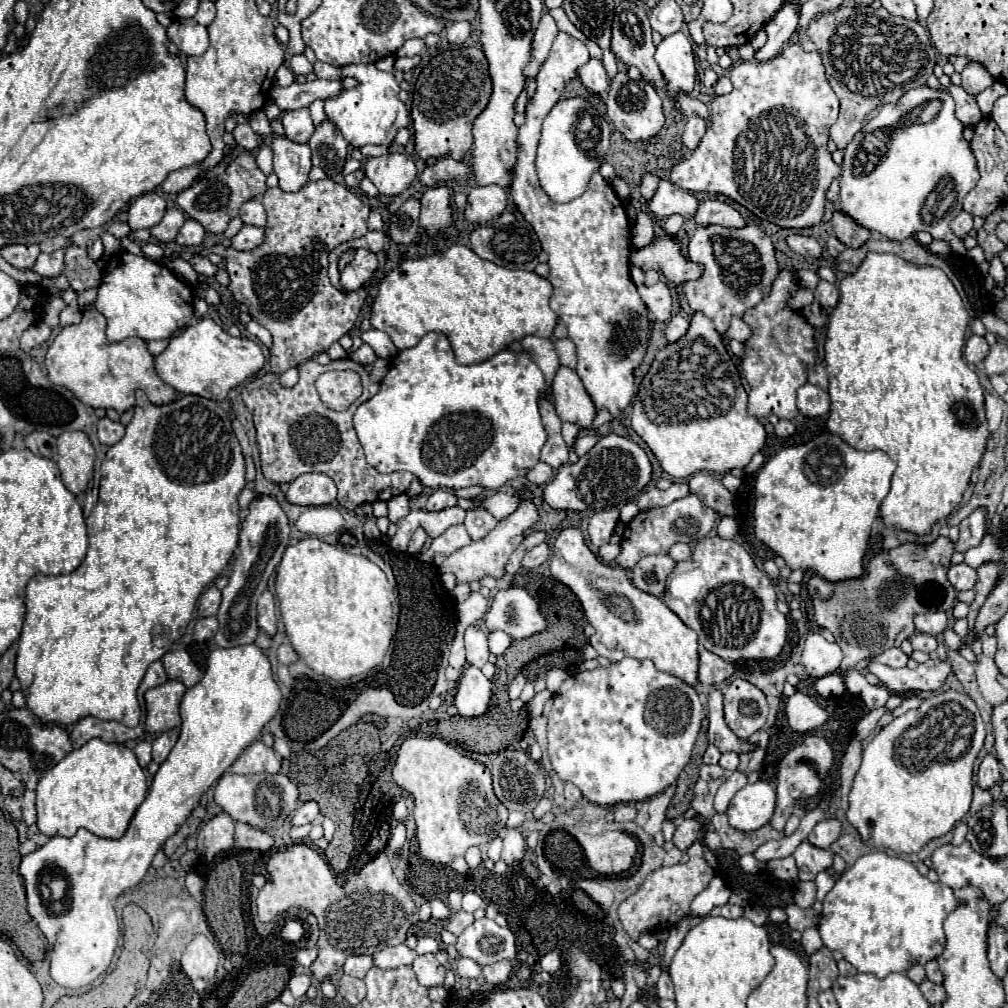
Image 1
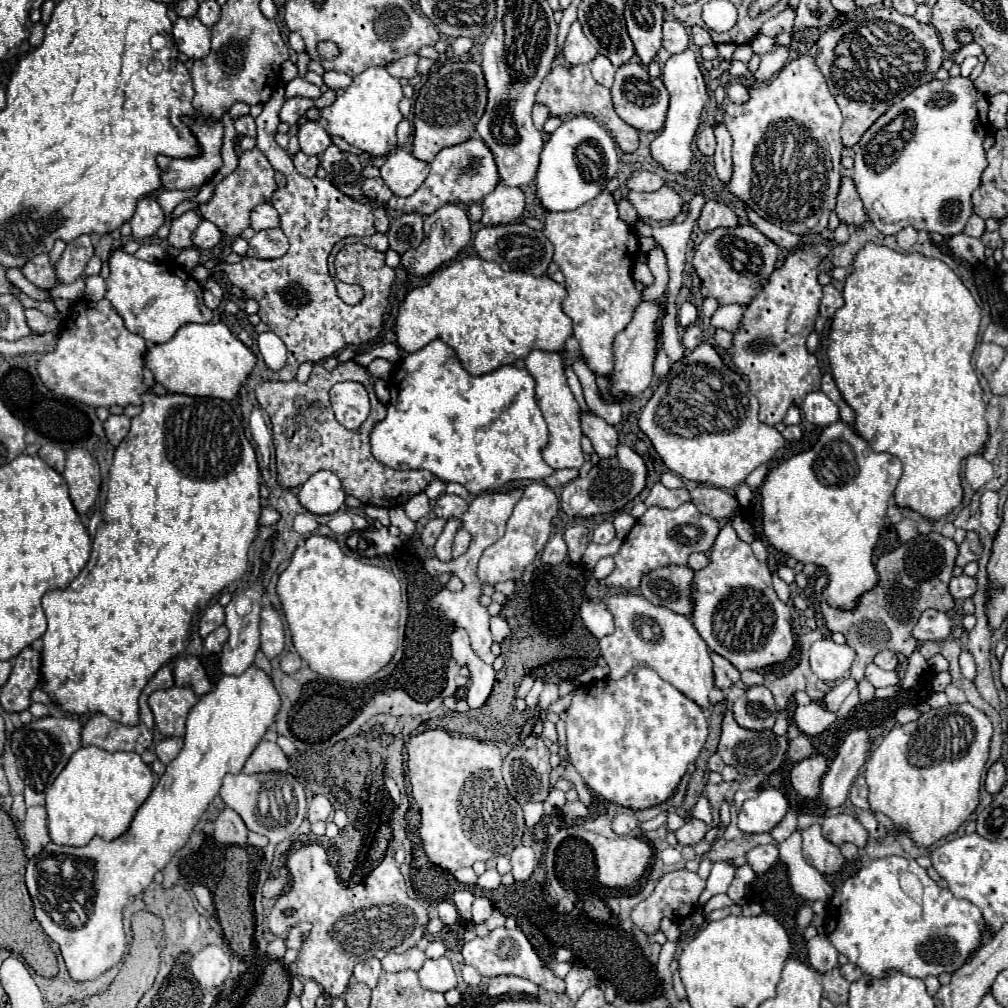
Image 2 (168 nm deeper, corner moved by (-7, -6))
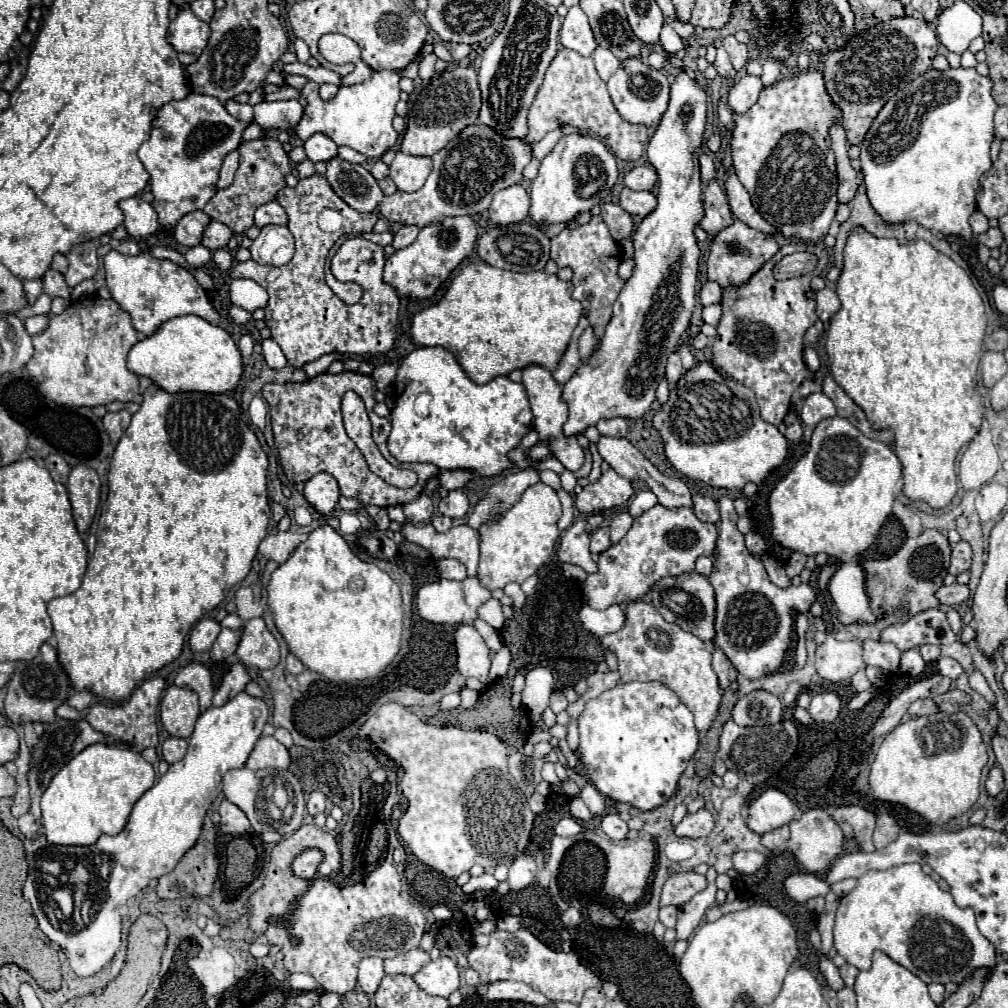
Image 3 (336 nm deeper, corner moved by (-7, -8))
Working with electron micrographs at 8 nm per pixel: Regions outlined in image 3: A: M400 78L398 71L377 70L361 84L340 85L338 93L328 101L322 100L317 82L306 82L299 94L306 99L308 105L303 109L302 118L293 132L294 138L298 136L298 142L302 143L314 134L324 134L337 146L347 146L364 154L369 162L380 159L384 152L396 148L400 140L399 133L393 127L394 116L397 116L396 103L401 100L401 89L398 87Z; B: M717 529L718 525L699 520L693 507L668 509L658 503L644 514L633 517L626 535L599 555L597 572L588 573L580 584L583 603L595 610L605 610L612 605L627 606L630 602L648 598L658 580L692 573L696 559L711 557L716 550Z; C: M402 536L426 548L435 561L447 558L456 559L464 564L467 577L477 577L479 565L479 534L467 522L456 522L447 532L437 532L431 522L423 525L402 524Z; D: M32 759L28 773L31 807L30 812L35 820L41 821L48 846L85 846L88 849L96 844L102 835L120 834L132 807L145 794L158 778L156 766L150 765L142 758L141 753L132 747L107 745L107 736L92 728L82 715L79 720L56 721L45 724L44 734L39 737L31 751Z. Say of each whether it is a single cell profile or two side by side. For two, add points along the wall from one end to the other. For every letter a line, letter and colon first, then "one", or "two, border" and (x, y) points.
A: one
B: one
C: one
D: two, border (106, 743), (98, 741), (84, 747), (51, 778), (39, 801), (41, 820)

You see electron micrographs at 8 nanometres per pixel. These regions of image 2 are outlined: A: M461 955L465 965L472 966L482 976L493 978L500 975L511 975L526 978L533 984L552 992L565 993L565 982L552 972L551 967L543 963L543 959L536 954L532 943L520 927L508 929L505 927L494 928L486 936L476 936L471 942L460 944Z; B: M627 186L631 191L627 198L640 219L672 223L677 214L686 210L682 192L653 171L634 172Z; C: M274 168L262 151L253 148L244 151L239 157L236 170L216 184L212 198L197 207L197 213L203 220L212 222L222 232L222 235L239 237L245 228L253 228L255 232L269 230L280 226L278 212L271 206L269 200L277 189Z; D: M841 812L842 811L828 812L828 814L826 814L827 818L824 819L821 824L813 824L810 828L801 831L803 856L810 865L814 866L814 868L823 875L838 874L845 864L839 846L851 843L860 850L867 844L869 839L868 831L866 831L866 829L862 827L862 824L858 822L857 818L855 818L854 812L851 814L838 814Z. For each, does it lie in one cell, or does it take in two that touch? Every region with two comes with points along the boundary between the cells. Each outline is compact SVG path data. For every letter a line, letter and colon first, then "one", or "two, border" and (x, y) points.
A: one
B: two, border (666, 184), (654, 191), (631, 191)
C: two, border (268, 202), (265, 201), (258, 204), (250, 212), (249, 220), (251, 226)
D: two, border (821, 824), (820, 833), (838, 847)

